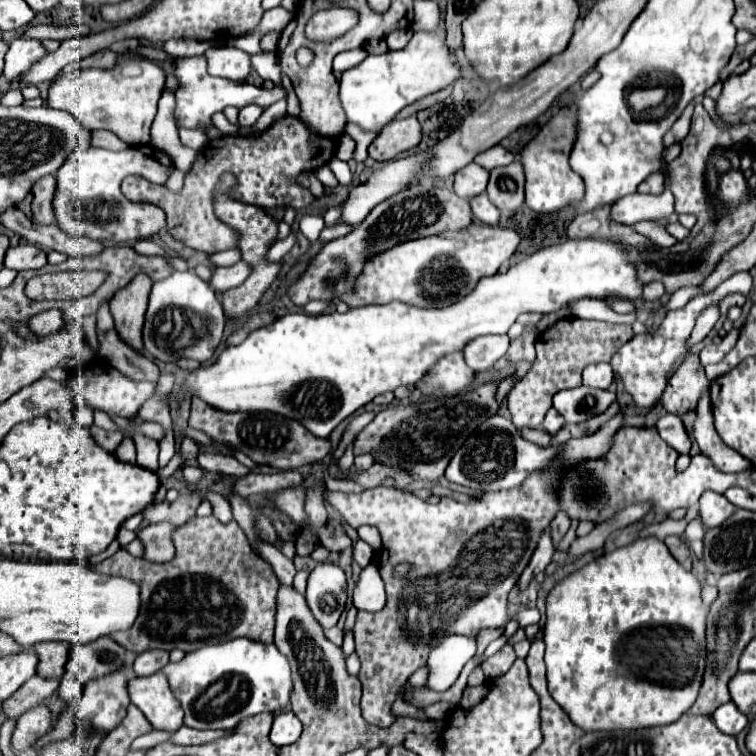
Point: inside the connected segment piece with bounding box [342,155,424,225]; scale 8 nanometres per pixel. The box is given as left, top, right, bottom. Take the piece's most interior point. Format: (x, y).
(387, 180)

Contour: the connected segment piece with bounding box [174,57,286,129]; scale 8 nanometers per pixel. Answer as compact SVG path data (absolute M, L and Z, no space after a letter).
M186 57L176 63L176 73L180 81L180 87L176 91L176 123L180 127L194 127L200 129L202 125L212 123L212 115L216 111L222 111L226 105L234 107L244 107L250 103L256 103L260 107L270 107L272 103L280 101L286 97L284 87L274 87L274 89L264 89L264 87L254 87L250 83L236 83L230 79L222 77L212 77L206 71L206 59L204 57Z

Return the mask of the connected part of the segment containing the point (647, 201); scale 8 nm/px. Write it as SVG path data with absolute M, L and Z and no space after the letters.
M665 170L665 190L660 195L626 195L612 205L612 219L624 225L638 221L660 221L674 213L674 195L669 189L669 175Z

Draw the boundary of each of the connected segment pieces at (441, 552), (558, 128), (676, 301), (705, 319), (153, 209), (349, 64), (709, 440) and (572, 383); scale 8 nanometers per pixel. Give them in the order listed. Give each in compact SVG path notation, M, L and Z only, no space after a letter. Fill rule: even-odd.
M620 411L620 415L614 415L596 433L570 439L568 443L560 445L562 449L558 451L554 463L542 471L530 473L530 477L520 487L504 491L488 491L470 503L460 503L452 497L440 497L436 505L428 505L424 499L418 499L408 491L390 487L374 487L364 491L362 495L326 491L328 505L336 509L340 517L344 517L344 509L356 509L356 501L372 501L366 509L366 523L376 525L378 531L382 533L382 561L378 561L378 567L382 567L380 575L386 585L388 601L386 607L378 613L358 611L354 623L356 653L362 665L358 673L358 679L362 681L362 717L368 723L376 727L390 727L390 723L394 723L396 717L392 715L390 709L394 699L400 695L400 689L406 683L406 679L426 665L430 647L438 645L440 639L444 639L450 633L464 633L468 637L476 637L480 629L502 627L508 621L506 597L516 585L524 567L528 565L542 531L560 511L558 487L560 479L564 477L564 471L582 461L604 457L610 451L614 435L622 427L622 421L624 411ZM400 563L410 565L406 585L396 585L394 567Z
M564 105L540 129L540 133L520 149L520 163L526 171L526 205L532 211L554 213L572 203L582 201L584 181L568 165L568 157L570 157L570 151L576 141L576 129L578 129L576 107Z
M684 287L684 289L678 289L678 291L668 299L668 303L664 305L664 309L666 309L666 311L680 309L680 307L684 307L684 305L688 303L688 299L694 297L694 295L700 295L700 287Z
M716 305L706 307L706 309L700 313L700 317L696 319L696 327L694 327L694 331L692 331L692 335L690 335L690 339L688 339L686 345L688 345L688 347L698 345L698 343L712 331L712 327L714 327L716 321L718 321L718 317L720 317L720 311L718 311Z
M134 145L122 151L108 149L86 149L72 151L62 167L56 171L56 193L54 193L54 215L60 231L70 237L88 237L92 241L140 241L150 239L162 227L166 227L164 211L152 203L134 203L120 191L124 177L136 173L150 183L166 183L172 171L172 159L152 147Z
M353 49L339 53L333 60L333 70L344 72L348 69L360 65L366 59L366 51L364 49Z
M702 425L696 429L696 441L700 445L700 451L704 453L714 466L720 471L737 473L750 465L748 459L744 459L734 449L724 444L712 425Z
M566 317L550 331L542 333L536 341L536 361L530 371L522 377L520 383L512 387L508 393L508 409L512 415L512 423L522 429L536 429L542 425L546 411L552 407L552 395L560 389L574 389L582 385L582 371L590 363L608 363L612 355L626 341L632 339L630 325L616 325L604 321L588 321L578 317Z

